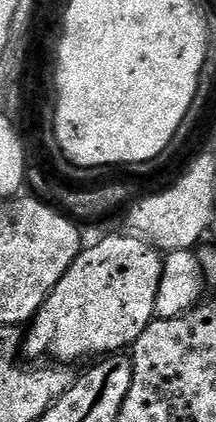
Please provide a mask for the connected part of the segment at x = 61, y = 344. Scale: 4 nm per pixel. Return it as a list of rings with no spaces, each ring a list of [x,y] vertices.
[[[129,234],[106,235],[99,243],[94,243],[91,247],[89,244],[76,257],[76,261],[72,261],[68,273],[60,277],[48,301],[44,301],[41,309],[34,314],[28,327],[30,332],[25,332],[24,351],[27,356],[42,355],[38,357],[49,357],[60,363],[74,365],[77,364],[77,359],[86,359],[89,355],[109,357],[133,348],[140,333],[144,333],[144,329],[148,329],[148,325],[156,317],[156,293],[160,289],[164,255],[153,243],[137,234]]]

